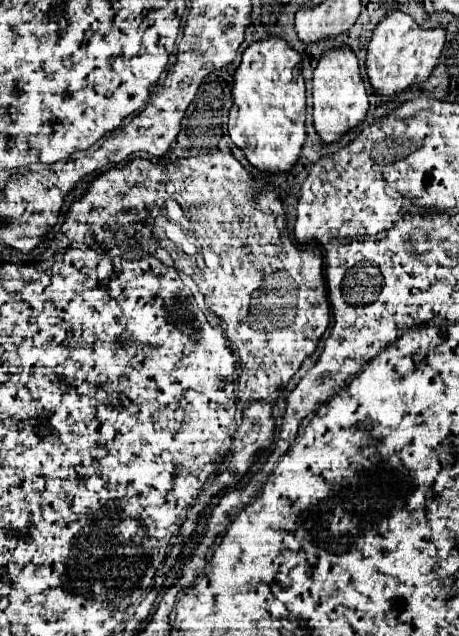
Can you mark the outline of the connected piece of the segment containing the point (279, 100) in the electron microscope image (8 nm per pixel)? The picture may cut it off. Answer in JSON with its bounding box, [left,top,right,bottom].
[228,38,306,172]

